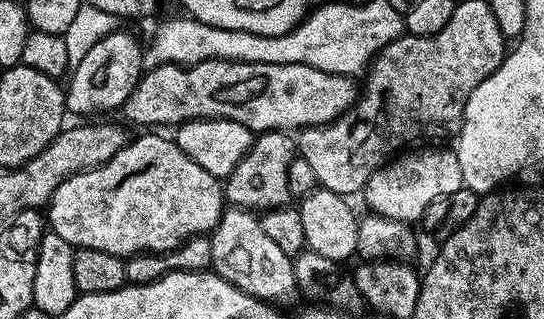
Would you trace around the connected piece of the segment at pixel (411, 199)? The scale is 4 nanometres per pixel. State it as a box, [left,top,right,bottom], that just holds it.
[363,146,463,222]

